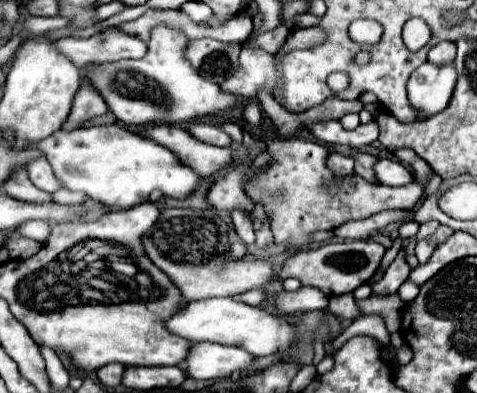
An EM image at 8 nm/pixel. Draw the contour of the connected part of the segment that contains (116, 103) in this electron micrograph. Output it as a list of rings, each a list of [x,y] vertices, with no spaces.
[[[157,24],[149,40],[147,54],[141,60],[119,60],[109,64],[97,64],[89,82],[101,92],[109,110],[131,126],[147,124],[187,124],[205,116],[217,116],[233,108],[241,108],[243,102],[235,94],[225,94],[217,84],[205,80],[189,60],[185,60],[185,48],[189,38],[167,24]]]

